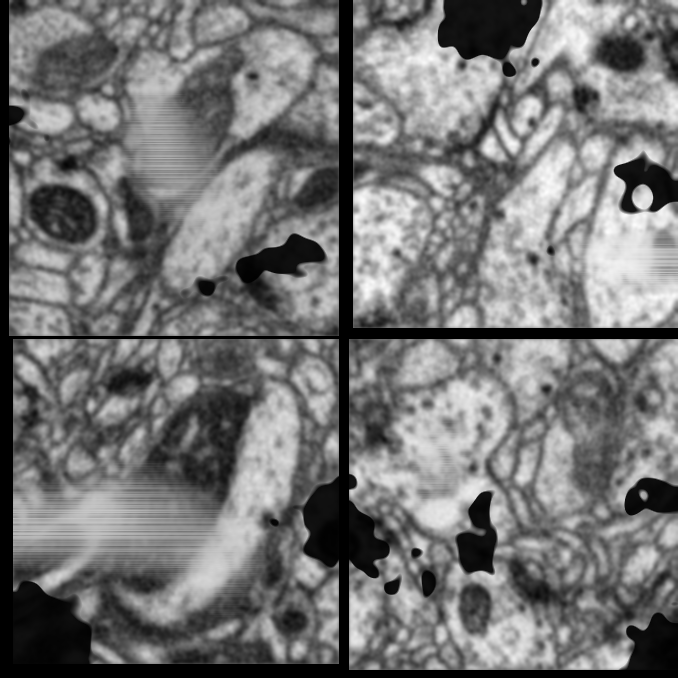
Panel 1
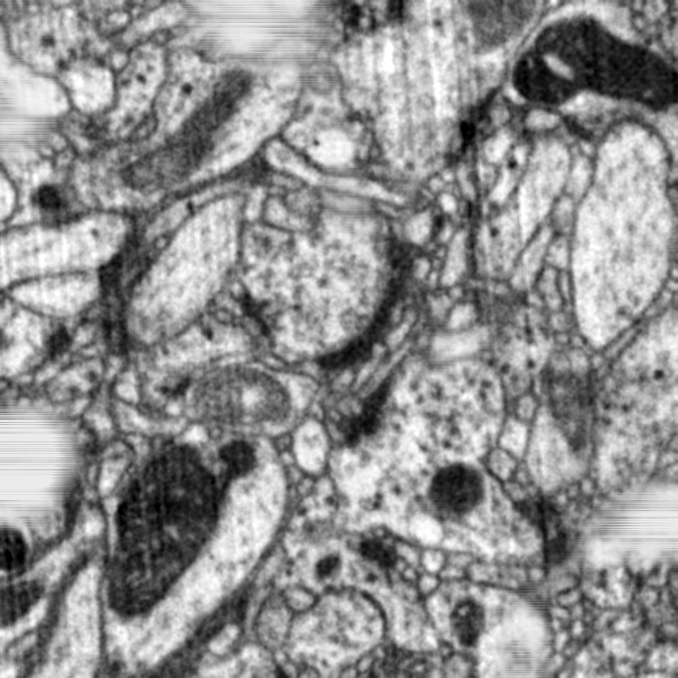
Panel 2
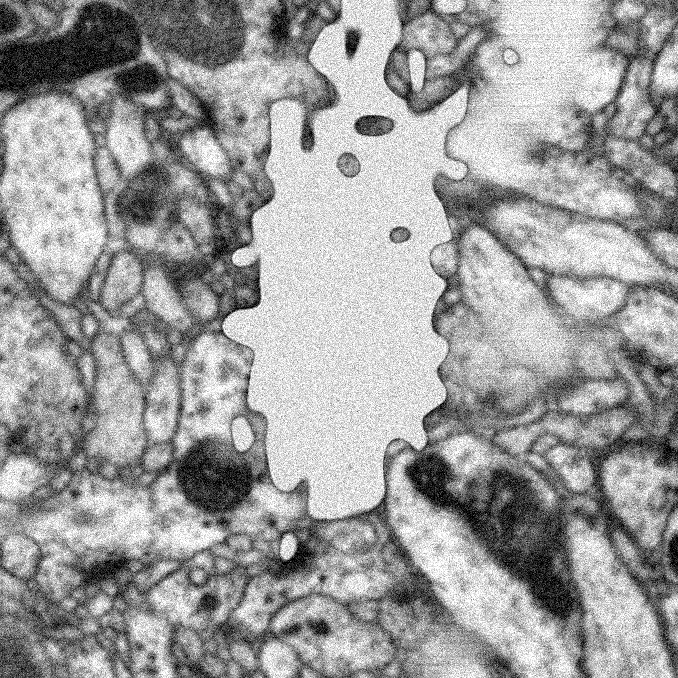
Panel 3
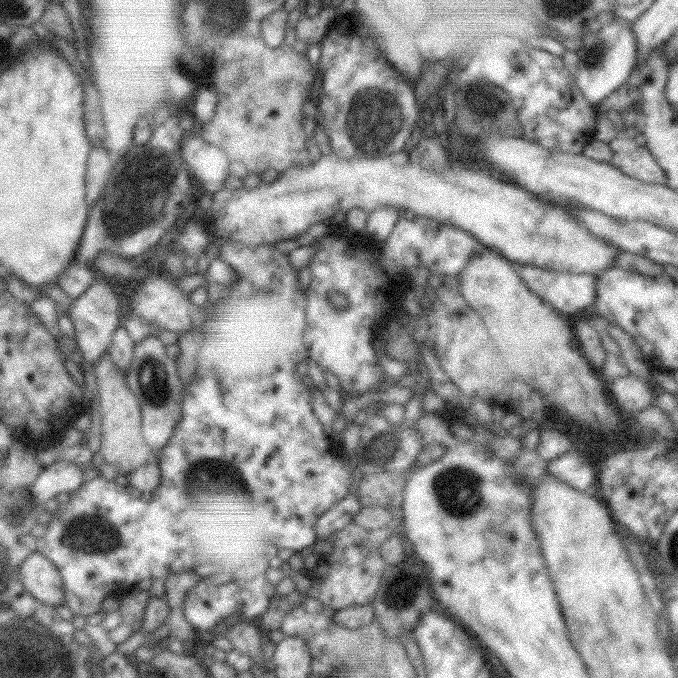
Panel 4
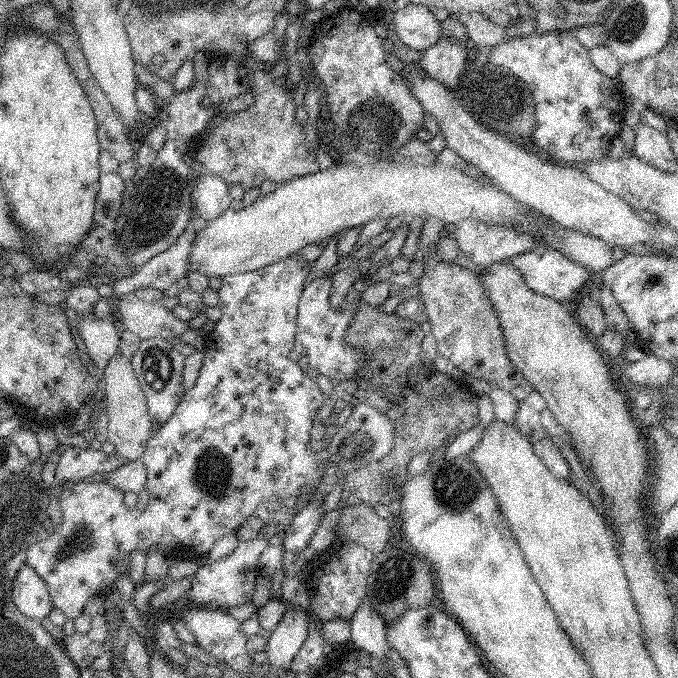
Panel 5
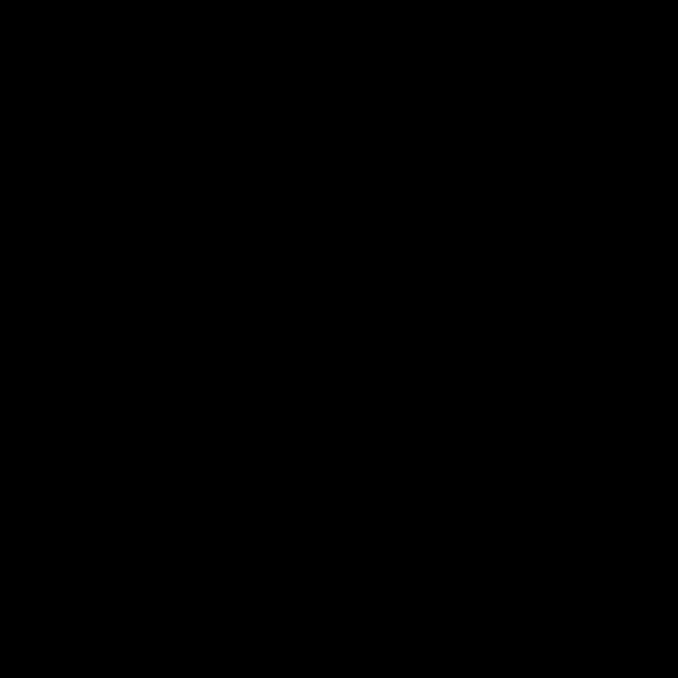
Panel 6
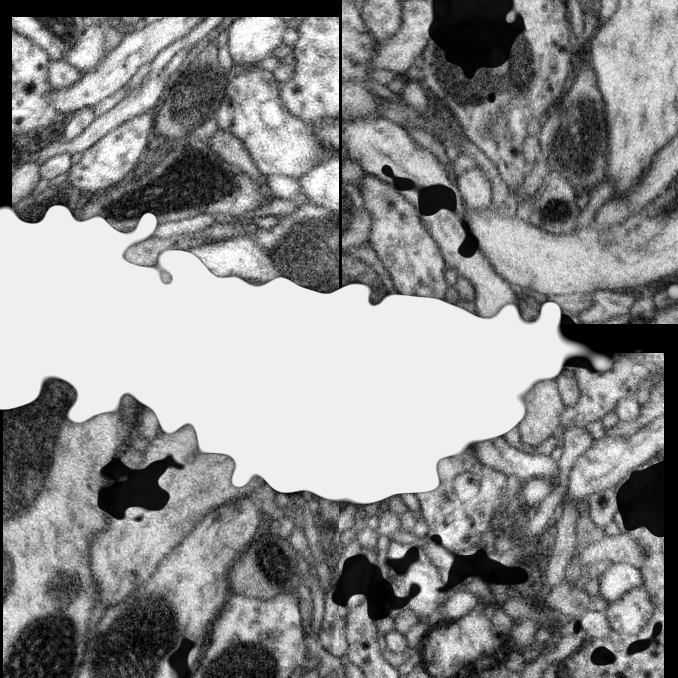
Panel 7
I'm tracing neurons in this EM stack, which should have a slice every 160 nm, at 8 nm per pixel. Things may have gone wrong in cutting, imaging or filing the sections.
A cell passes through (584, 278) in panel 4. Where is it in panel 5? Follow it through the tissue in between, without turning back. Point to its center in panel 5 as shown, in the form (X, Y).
(548, 272)

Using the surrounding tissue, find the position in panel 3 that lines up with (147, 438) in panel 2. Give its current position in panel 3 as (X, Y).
(535, 439)

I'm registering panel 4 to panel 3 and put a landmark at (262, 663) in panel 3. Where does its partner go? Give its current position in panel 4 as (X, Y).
(278, 668)

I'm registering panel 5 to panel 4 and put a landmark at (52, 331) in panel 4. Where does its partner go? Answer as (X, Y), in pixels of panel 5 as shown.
(69, 331)

